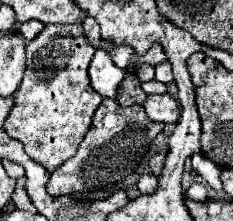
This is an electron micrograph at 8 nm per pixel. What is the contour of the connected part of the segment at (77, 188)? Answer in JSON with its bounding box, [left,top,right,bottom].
[46,99,164,201]

